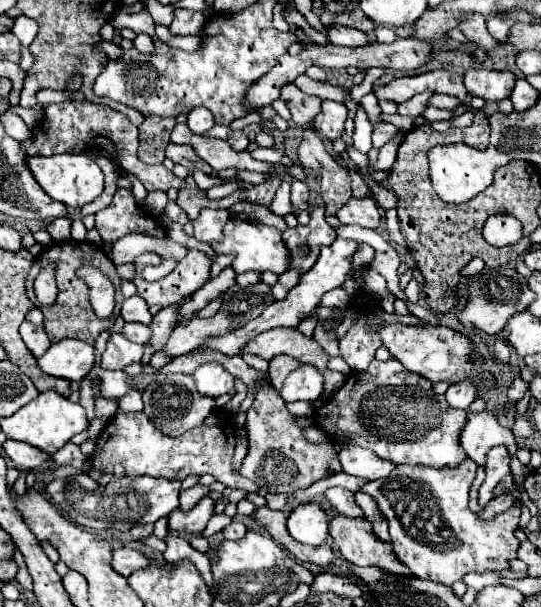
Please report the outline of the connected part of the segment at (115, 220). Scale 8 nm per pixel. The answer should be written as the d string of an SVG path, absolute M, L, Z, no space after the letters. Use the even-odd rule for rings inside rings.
M119 188L115 192L113 202L105 210L97 212L95 218L97 218L95 228L99 230L103 242L115 242L117 238L131 232L141 232L151 236L165 234L159 220L149 216L143 210L143 206L135 202L135 196L129 188Z

